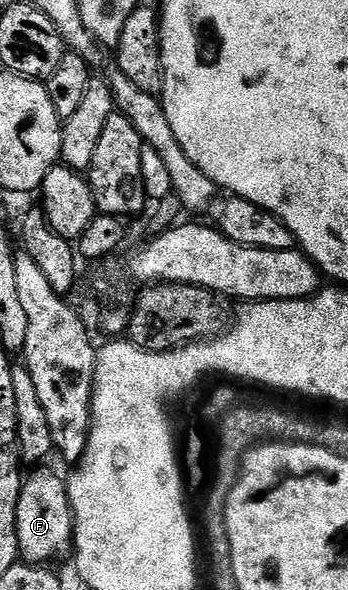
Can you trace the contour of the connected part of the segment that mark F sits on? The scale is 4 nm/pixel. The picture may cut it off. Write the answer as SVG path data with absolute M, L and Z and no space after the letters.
M39 466L30 477L24 479L23 489L17 498L17 542L19 543L20 557L28 564L46 565L47 560L55 560L58 556L63 556L72 551L77 540L77 525L75 522L75 512L71 509L71 499L67 493L67 481L61 475L50 472L49 469Z

